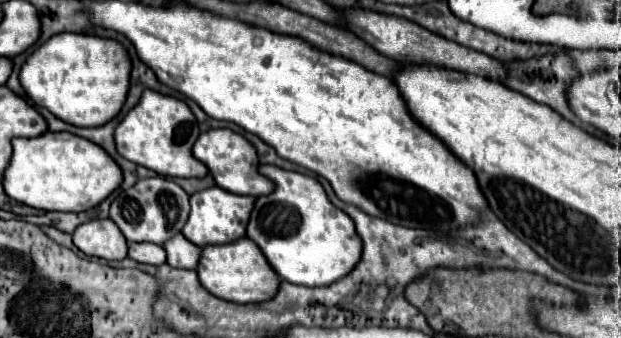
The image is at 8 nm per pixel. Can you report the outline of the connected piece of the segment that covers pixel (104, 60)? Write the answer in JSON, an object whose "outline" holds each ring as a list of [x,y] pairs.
{"outline":[[[86,33],[52,35],[24,61],[20,69],[20,85],[30,97],[30,101],[76,127],[98,127],[98,123],[106,123],[112,117],[116,117],[126,101],[128,79],[130,79],[130,59],[124,47],[114,39],[102,39]]]}

